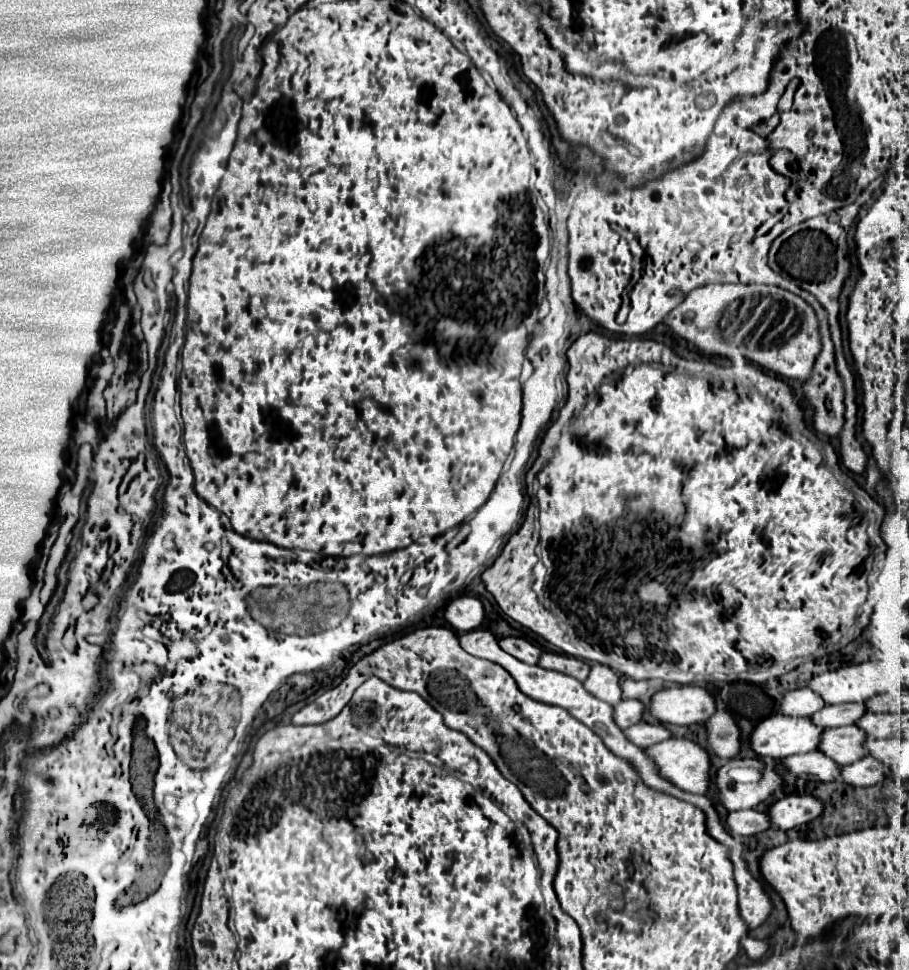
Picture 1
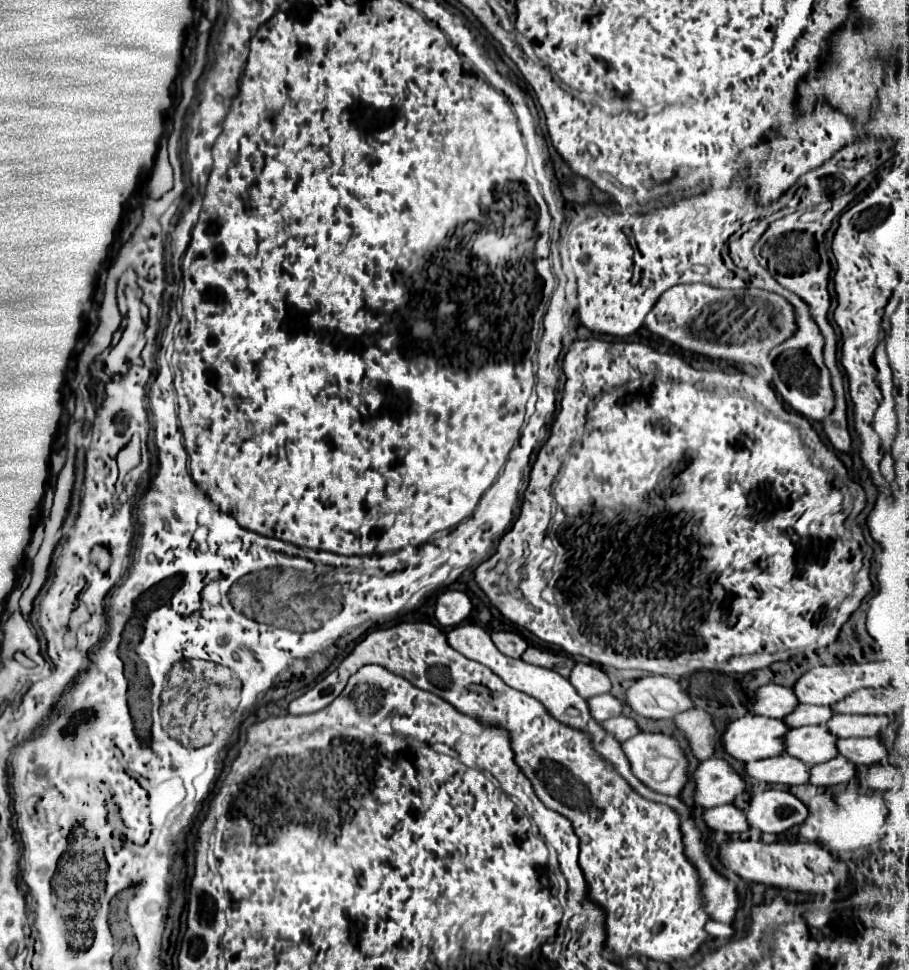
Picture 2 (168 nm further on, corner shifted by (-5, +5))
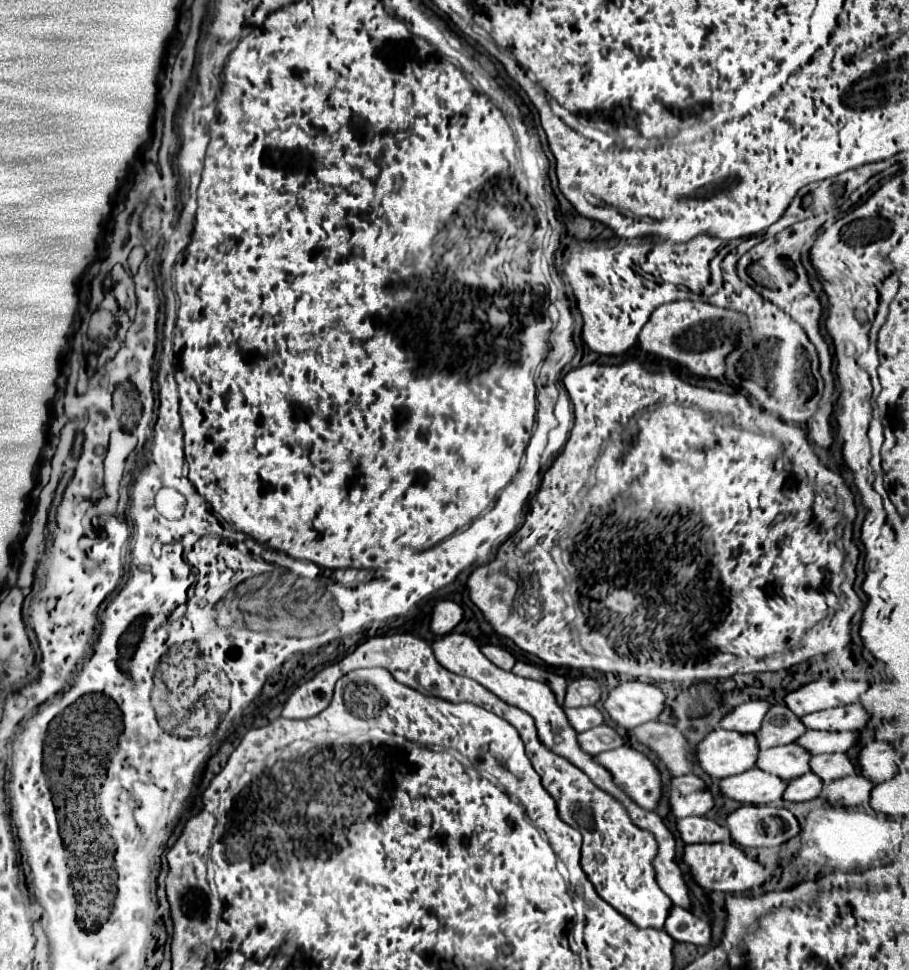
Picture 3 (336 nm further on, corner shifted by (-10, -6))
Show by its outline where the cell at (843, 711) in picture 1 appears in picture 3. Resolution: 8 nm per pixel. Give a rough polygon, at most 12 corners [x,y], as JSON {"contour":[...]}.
{"contour":[[783,704],[765,714],[761,748],[791,744],[807,728]]}

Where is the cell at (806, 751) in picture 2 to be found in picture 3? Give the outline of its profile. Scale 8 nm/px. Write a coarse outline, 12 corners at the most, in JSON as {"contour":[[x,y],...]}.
{"contour":[[797,744],[761,750],[757,768],[781,780],[809,772],[811,754]]}

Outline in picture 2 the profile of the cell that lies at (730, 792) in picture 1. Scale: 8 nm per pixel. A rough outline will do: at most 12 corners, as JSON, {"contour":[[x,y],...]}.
{"contour":[[706,759],[694,771],[702,807],[734,803],[746,779],[726,759]]}

